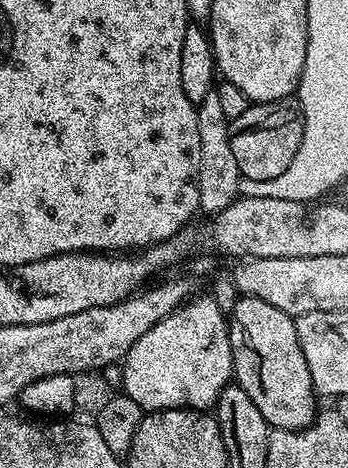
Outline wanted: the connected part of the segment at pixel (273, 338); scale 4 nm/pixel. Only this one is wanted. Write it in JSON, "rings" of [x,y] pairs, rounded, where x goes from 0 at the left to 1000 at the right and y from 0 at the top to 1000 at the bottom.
{"rings":[[[698,630],[675,637],[678,654],[670,656],[667,669],[661,660],[661,684],[655,690],[655,714],[661,716],[661,741],[667,744],[667,793],[672,799],[675,821],[695,827],[695,835],[707,835],[707,844],[718,844],[718,853],[730,853],[730,870],[741,870],[741,878],[753,878],[753,895],[764,895],[764,904],[782,917],[882,917],[885,906],[908,893],[914,880],[914,842],[897,823],[897,803],[891,801],[891,784],[879,776],[879,759],[868,759],[868,741],[856,724],[856,707],[851,705],[851,688],[822,665],[799,665],[799,656],[776,656],[776,647],[764,647],[739,635],[704,635]]]}

